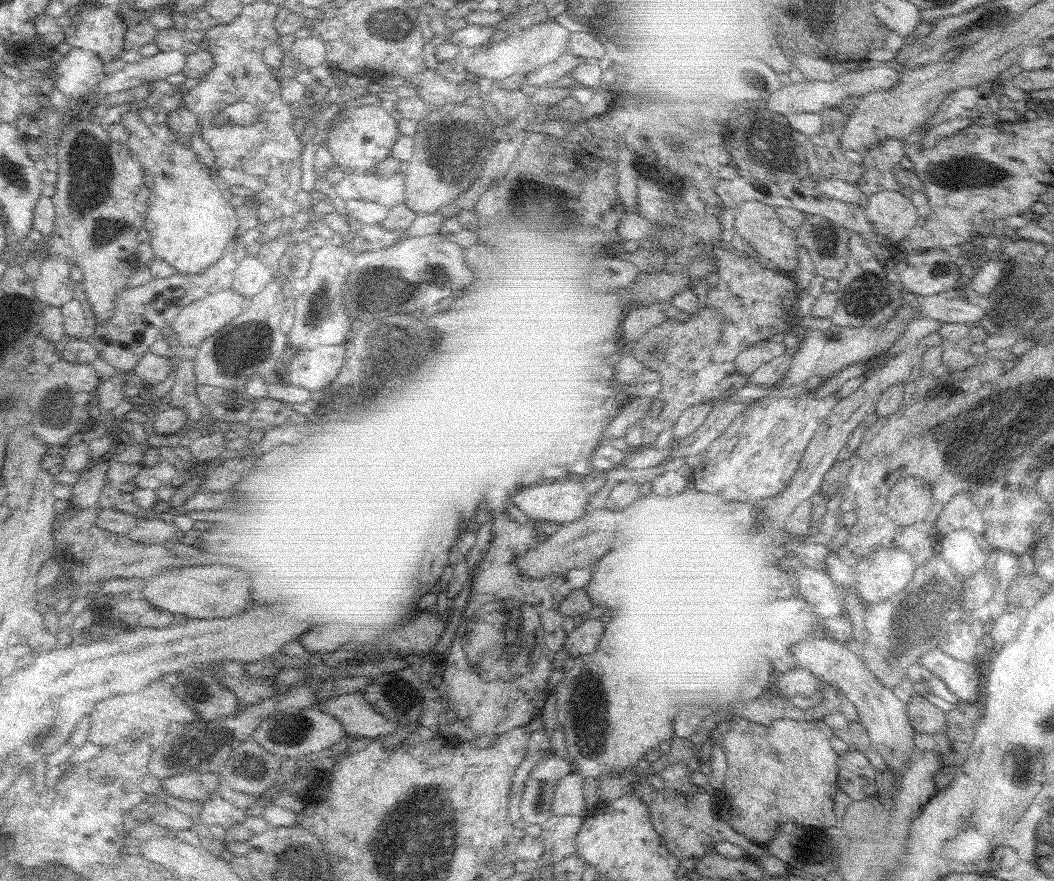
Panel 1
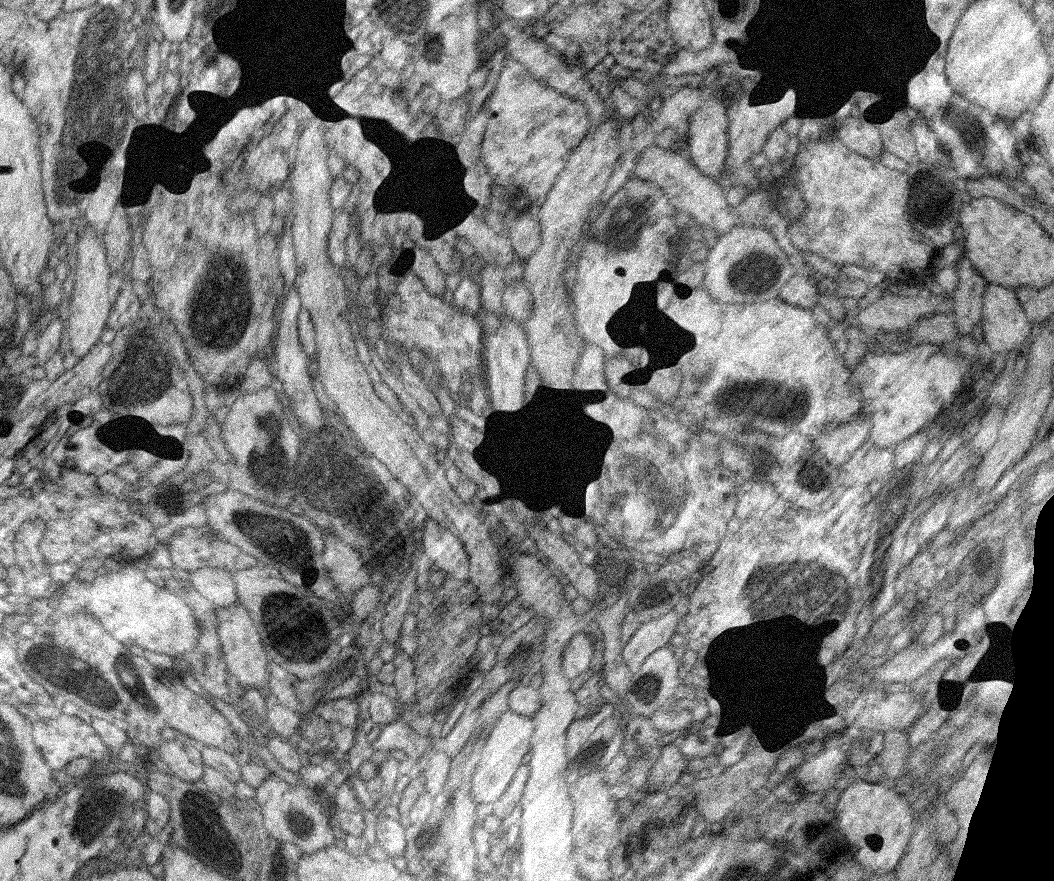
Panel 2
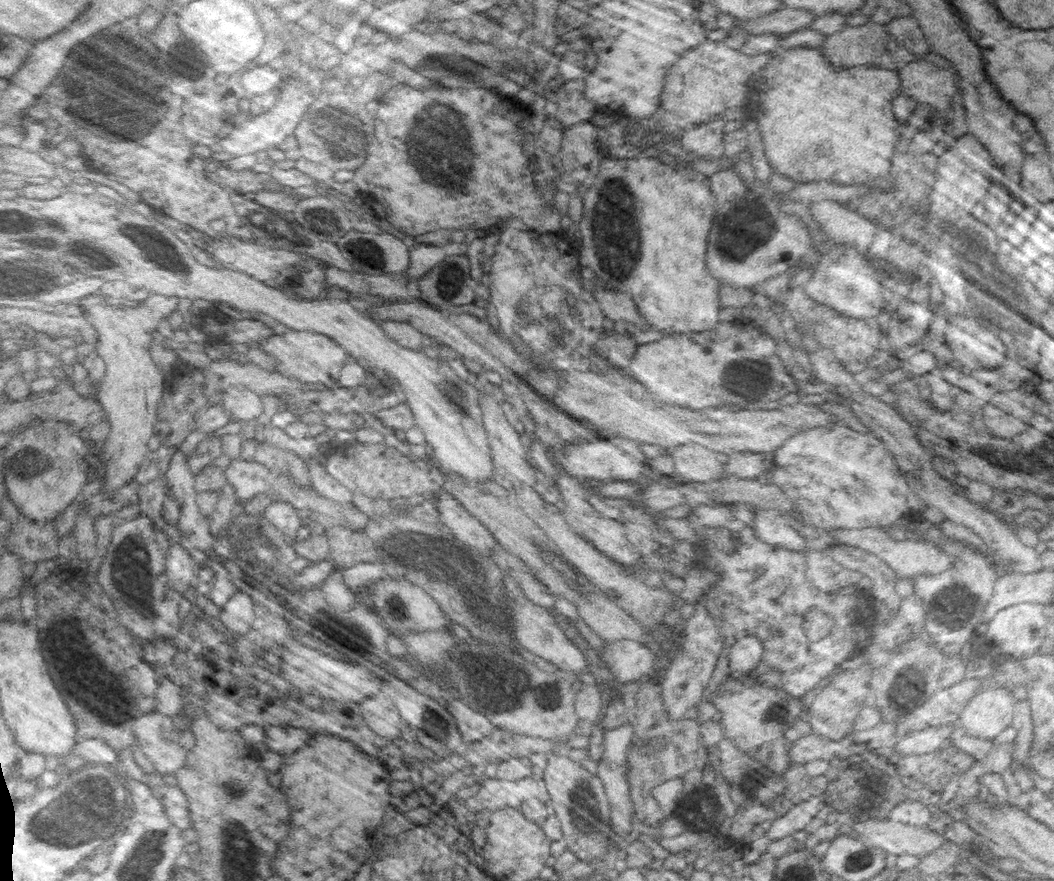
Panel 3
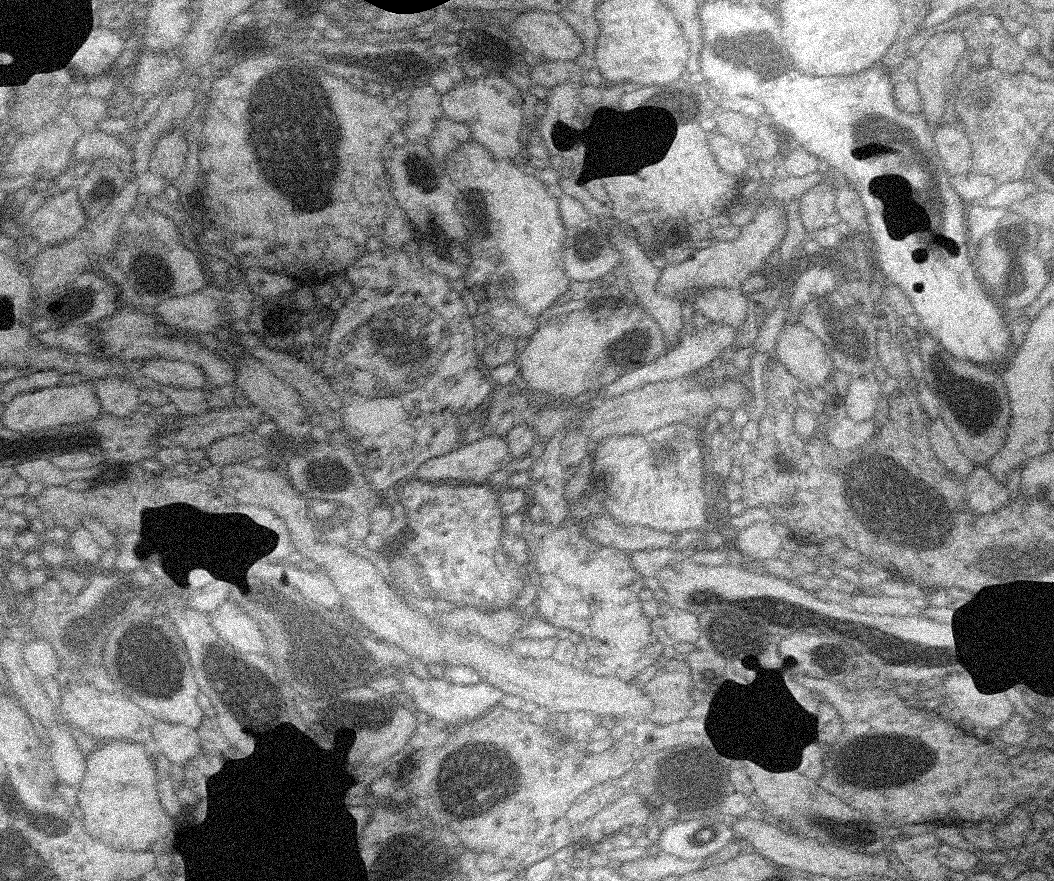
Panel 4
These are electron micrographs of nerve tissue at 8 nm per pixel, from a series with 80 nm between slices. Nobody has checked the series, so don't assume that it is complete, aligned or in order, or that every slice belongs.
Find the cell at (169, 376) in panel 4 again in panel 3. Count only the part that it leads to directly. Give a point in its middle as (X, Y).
(404, 335)

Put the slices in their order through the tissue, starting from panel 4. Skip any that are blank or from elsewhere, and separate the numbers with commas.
4, 2, 1, 3

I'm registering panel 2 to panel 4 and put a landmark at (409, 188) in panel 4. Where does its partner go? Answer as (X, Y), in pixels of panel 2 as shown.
(794, 484)

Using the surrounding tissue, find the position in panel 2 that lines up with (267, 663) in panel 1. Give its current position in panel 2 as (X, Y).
(583, 697)

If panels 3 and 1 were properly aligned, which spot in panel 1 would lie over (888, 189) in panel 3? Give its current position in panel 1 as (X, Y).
(823, 717)

